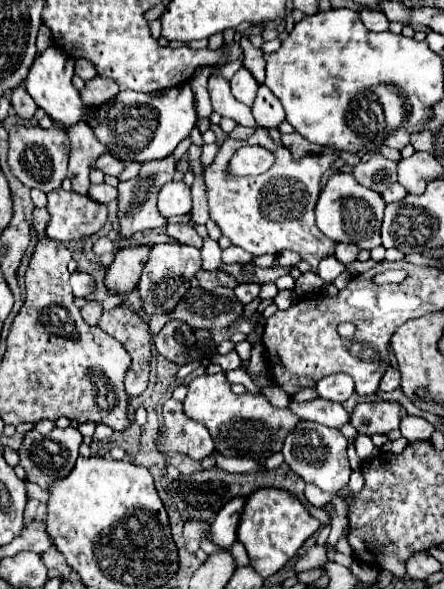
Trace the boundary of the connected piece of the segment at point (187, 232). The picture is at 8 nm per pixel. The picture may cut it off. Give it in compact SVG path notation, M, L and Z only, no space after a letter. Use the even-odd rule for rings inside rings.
M171 224L171 226L167 226L167 234L177 242L189 244L189 246L195 246L195 248L201 248L201 244L203 244L201 236L187 224Z

